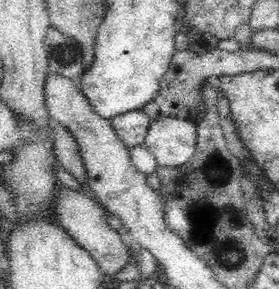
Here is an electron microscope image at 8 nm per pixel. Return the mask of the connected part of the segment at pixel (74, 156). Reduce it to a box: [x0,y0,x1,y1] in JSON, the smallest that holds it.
[52,122,88,185]

